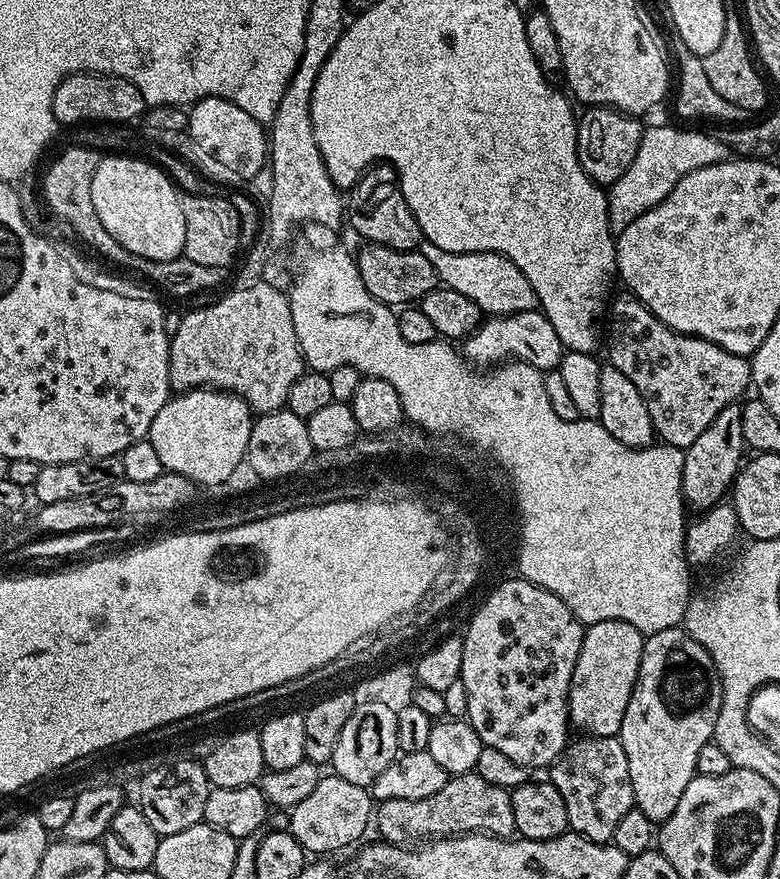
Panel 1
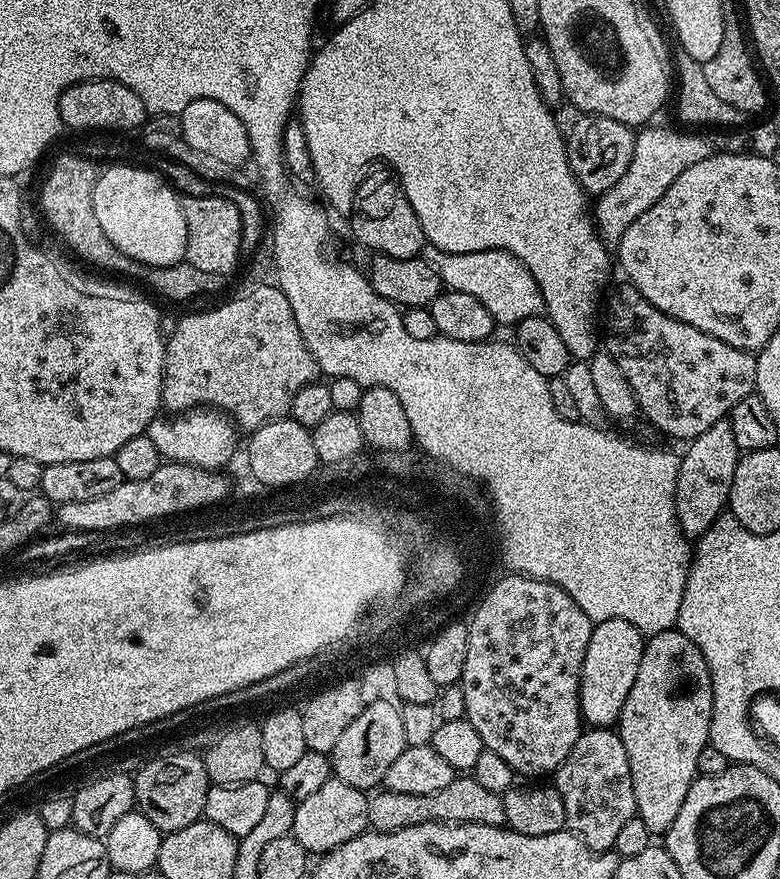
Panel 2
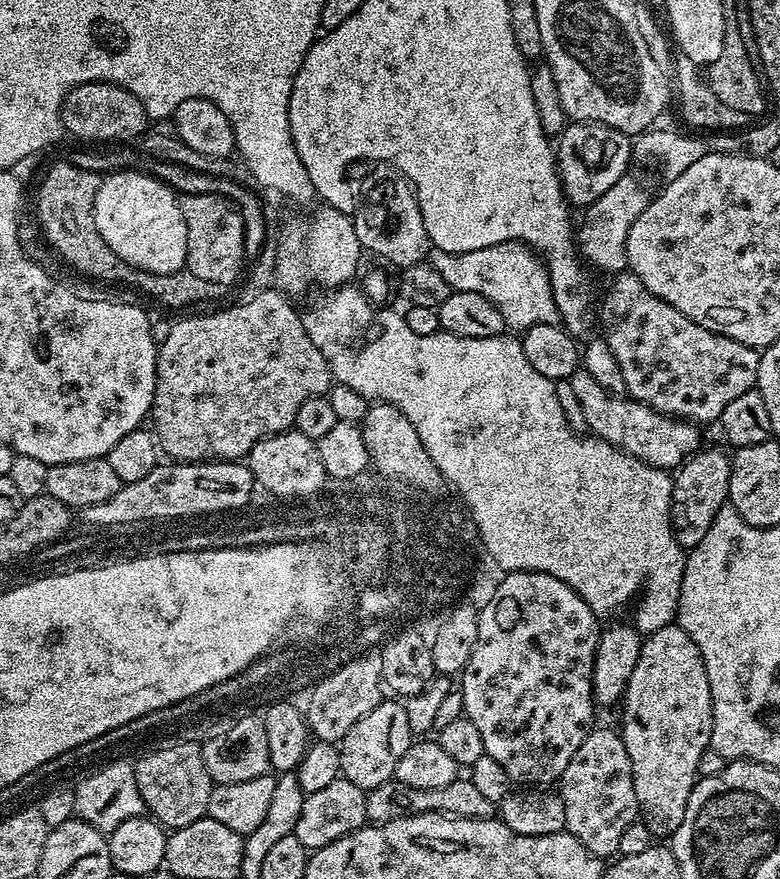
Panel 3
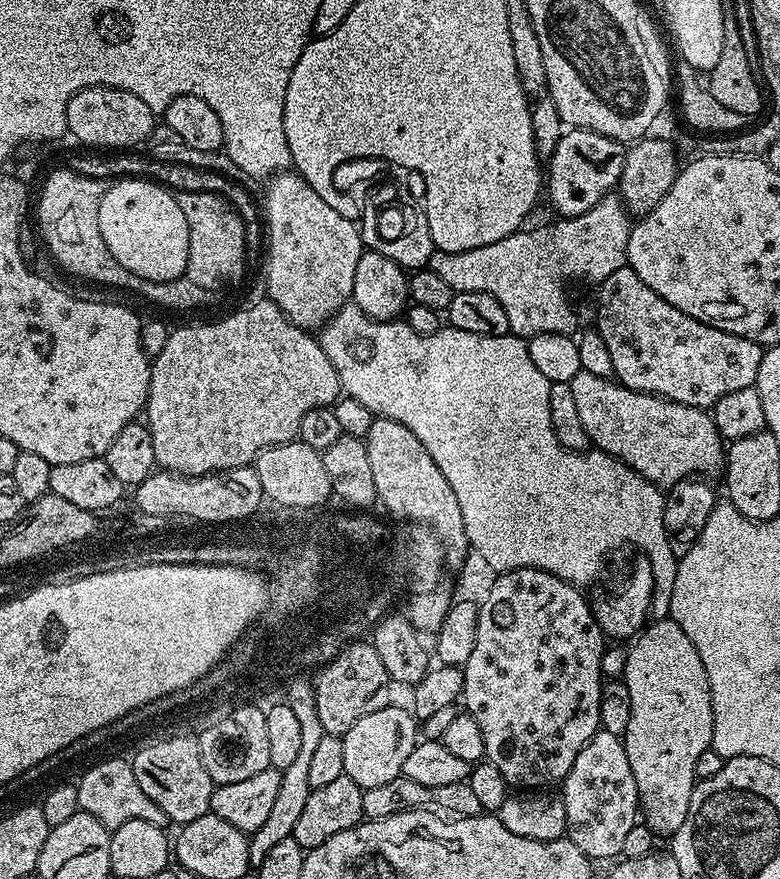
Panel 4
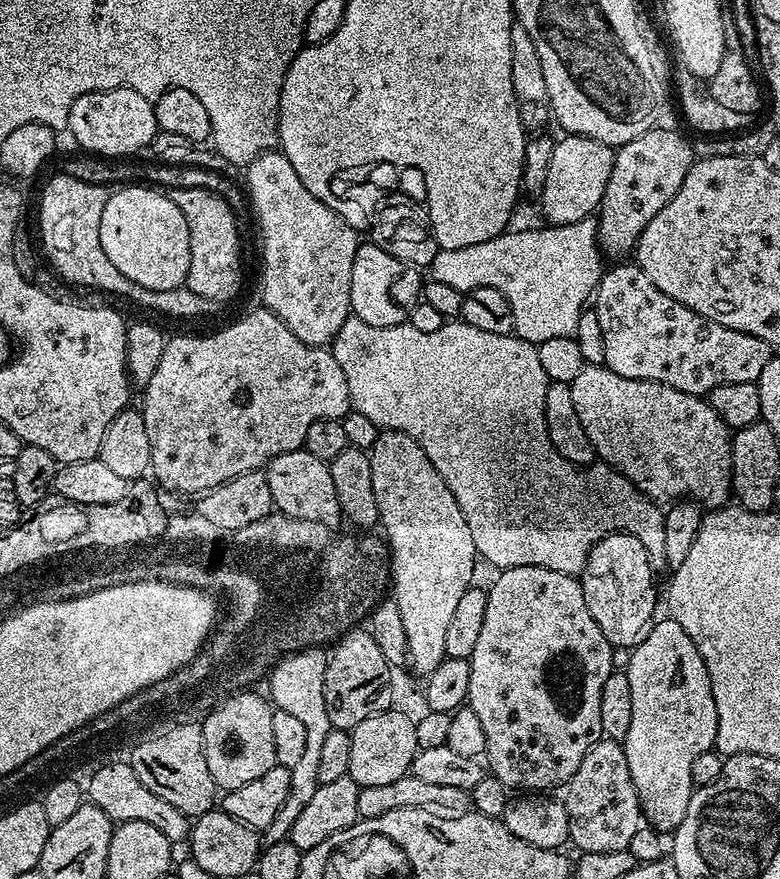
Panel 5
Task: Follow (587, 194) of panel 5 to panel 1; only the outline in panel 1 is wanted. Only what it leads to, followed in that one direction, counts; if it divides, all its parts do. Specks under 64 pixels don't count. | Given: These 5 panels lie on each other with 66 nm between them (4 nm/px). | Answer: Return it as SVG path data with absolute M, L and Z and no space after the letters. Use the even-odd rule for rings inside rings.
M592 106L585 116L579 117L576 126L576 153L582 170L592 181L601 186L611 186L634 162L634 154L638 154L638 146L644 137L645 125L635 116L620 112L617 108Z

